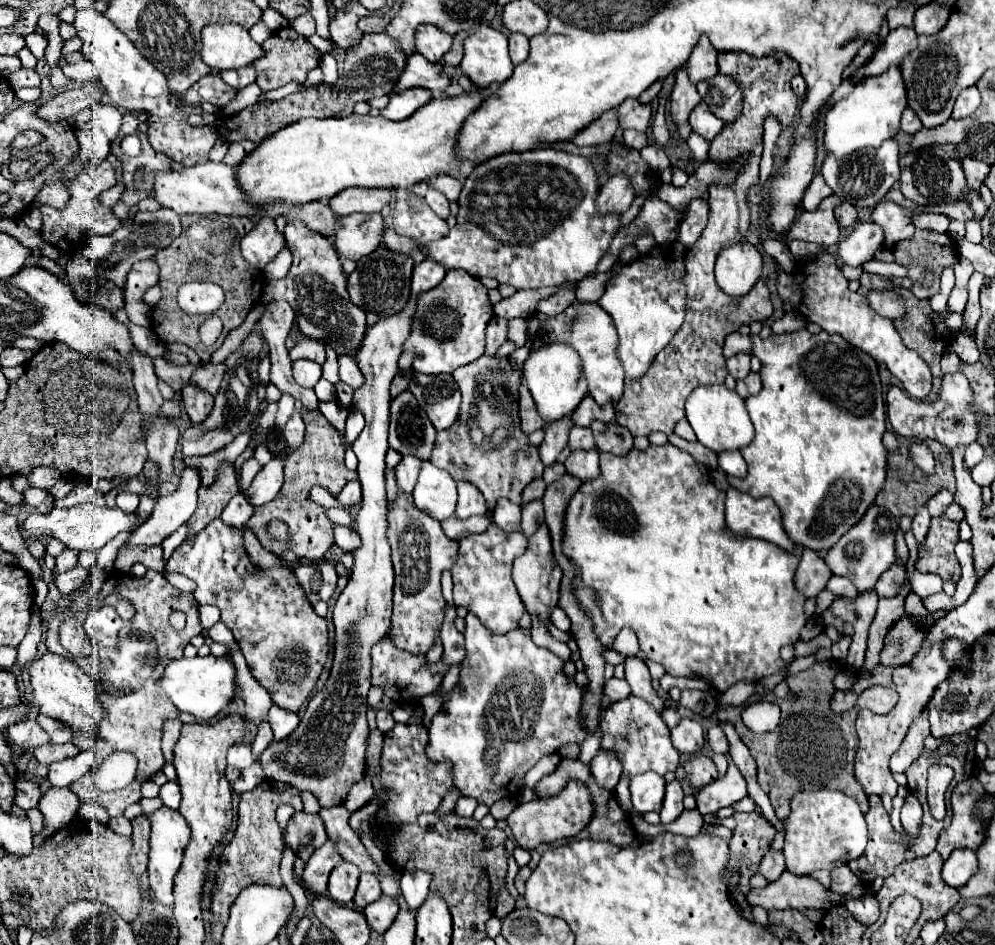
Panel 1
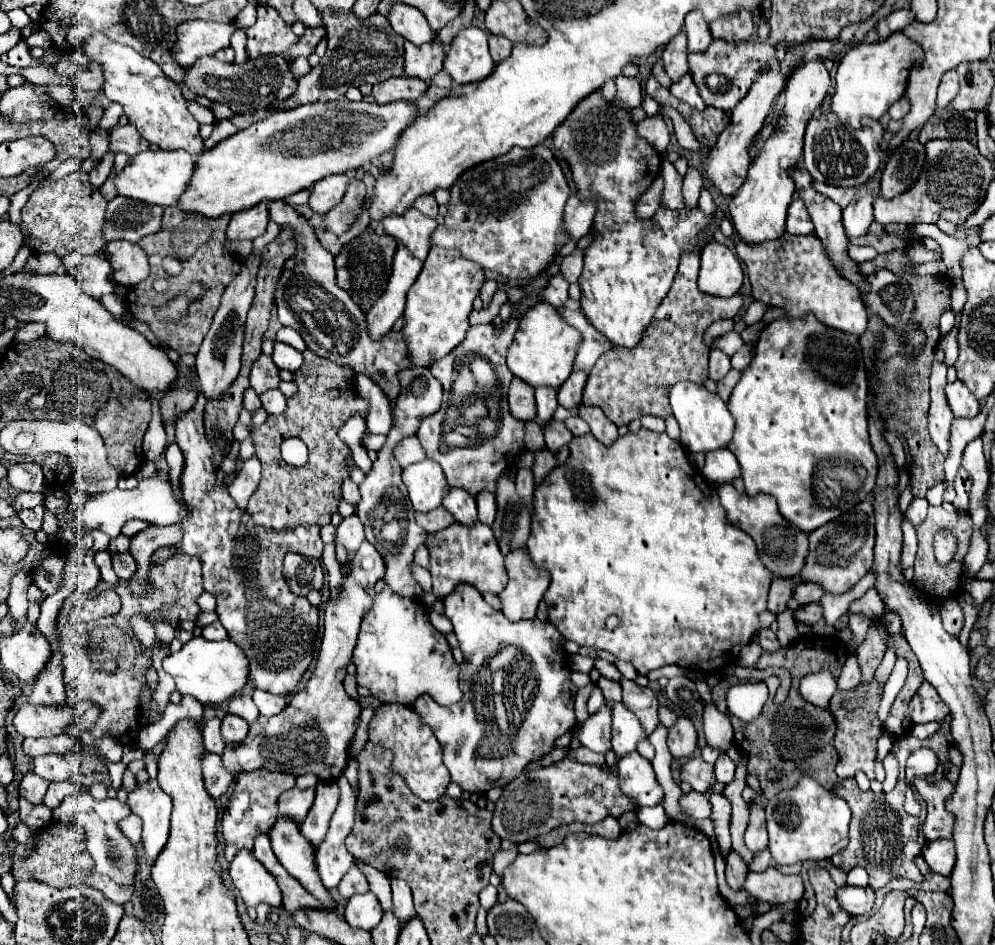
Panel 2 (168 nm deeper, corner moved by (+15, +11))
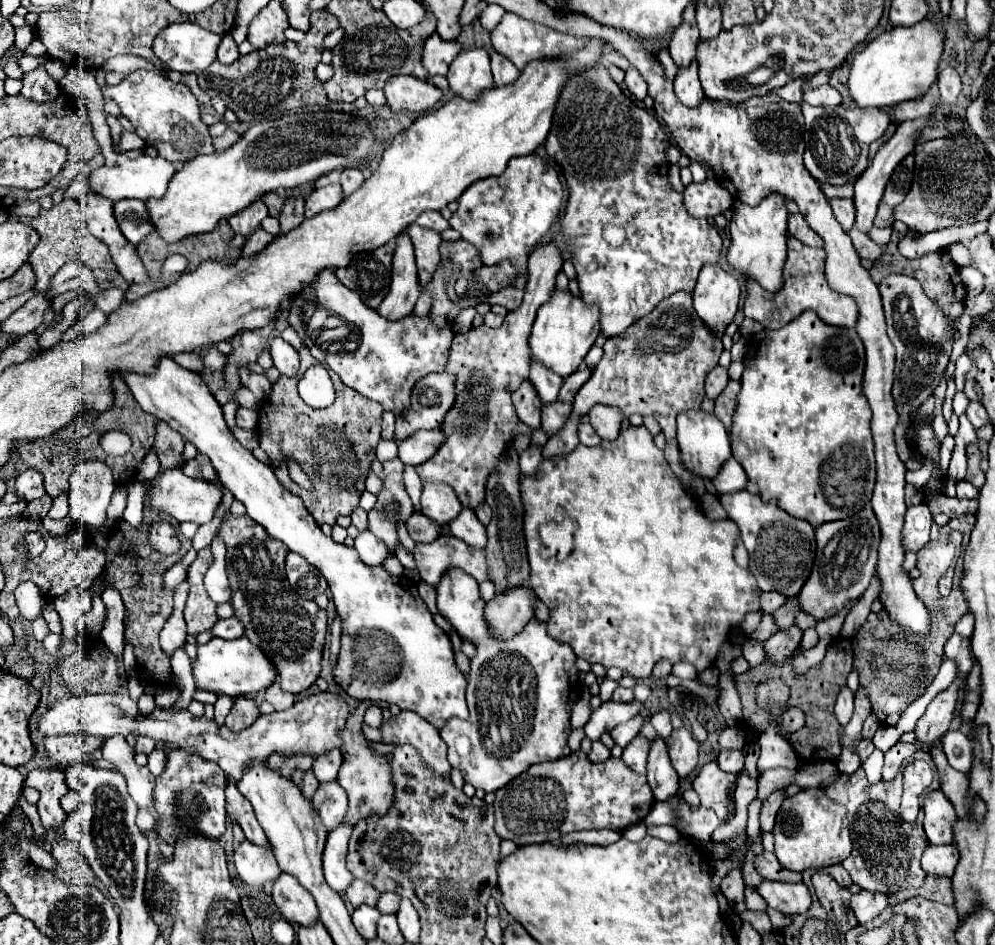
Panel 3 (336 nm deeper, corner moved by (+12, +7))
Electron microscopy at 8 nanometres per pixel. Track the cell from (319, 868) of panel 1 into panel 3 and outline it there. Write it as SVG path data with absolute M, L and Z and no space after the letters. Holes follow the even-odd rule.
M337 781L321 783L311 801L327 831L333 831L347 813L347 793Z

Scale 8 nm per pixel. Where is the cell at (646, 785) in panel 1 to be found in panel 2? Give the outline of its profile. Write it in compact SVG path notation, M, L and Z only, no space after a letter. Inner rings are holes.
M626 753L618 761L622 791L636 801L638 807L654 807L662 801L664 791L656 781L652 763L640 753Z

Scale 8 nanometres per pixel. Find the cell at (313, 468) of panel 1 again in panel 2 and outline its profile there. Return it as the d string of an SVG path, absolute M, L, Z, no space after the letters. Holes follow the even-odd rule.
M310 349L304 351L304 365L310 369L308 375L294 375L292 383L298 385L298 391L288 399L288 407L282 415L268 415L266 423L260 425L252 435L256 443L256 457L262 461L262 477L256 493L250 497L250 503L246 511L254 517L258 525L264 525L268 529L284 531L292 525L328 525L330 517L338 511L340 505L340 485L344 483L344 477L350 477L350 471L354 467L354 459L350 453L350 447L338 437L338 429L354 415L360 415L366 419L368 415L368 401L354 393L352 381L342 373L342 367L334 365L328 359L316 357ZM288 437L298 437L308 445L308 461L302 467L288 465L280 459L280 445Z

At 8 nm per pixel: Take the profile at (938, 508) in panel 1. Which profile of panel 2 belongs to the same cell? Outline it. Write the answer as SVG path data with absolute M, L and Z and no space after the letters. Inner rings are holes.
M916 497L916 499L908 505L904 517L906 517L914 527L918 527L918 525L922 525L922 521L924 521L924 517L926 517L926 509L928 509L928 501L922 499L922 497Z

